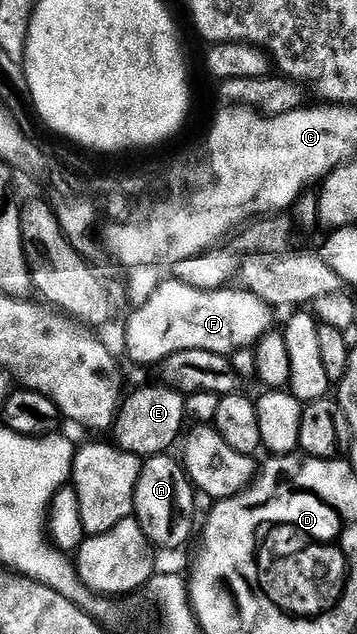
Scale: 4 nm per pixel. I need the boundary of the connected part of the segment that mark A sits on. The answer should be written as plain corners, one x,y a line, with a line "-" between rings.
173,455
151,457
142,464
139,483
135,487
133,517
152,546
161,551
177,549
188,541
193,533
193,515
197,511
193,493
195,486
189,480
189,474

